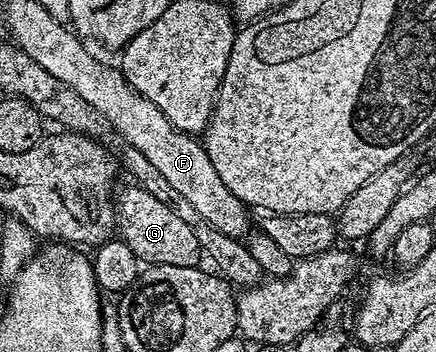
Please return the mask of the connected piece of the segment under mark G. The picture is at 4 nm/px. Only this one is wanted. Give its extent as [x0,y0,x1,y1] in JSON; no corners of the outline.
[115,184,202,268]

